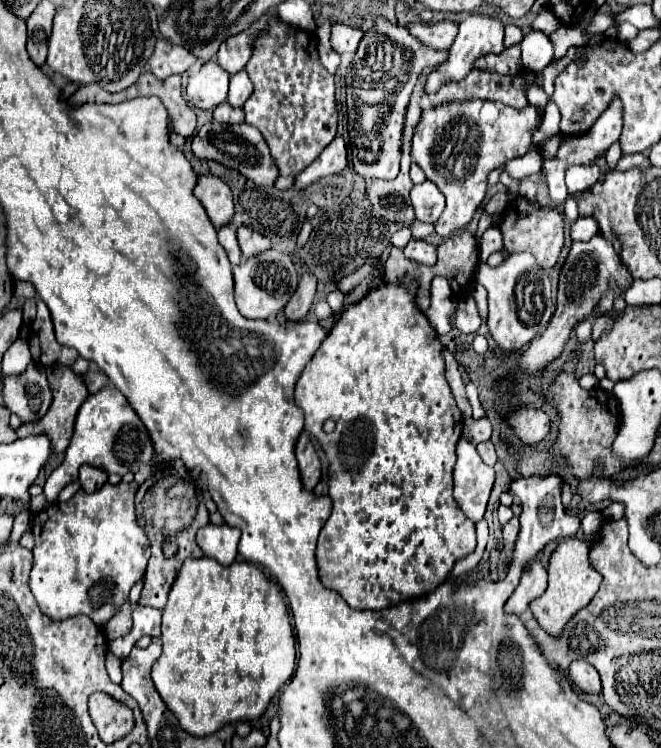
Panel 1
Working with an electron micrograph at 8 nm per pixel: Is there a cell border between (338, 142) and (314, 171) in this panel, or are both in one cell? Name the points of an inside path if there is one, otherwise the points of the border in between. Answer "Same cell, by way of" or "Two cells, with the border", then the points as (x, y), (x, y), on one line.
Same cell, by way of (318, 170)

